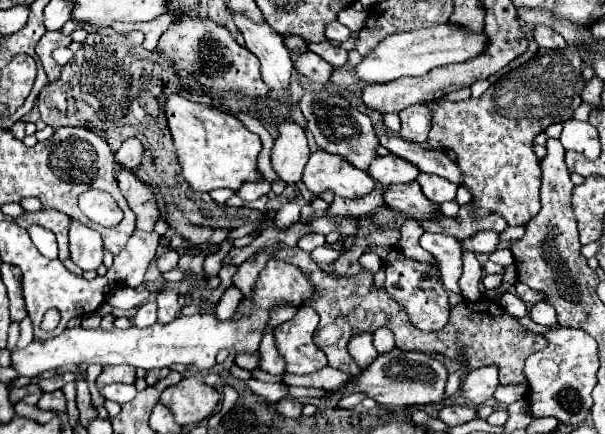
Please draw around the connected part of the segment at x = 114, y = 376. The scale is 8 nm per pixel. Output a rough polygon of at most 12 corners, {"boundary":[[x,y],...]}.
{"boundary":[[103,366],[97,388],[135,384],[133,366]]}

